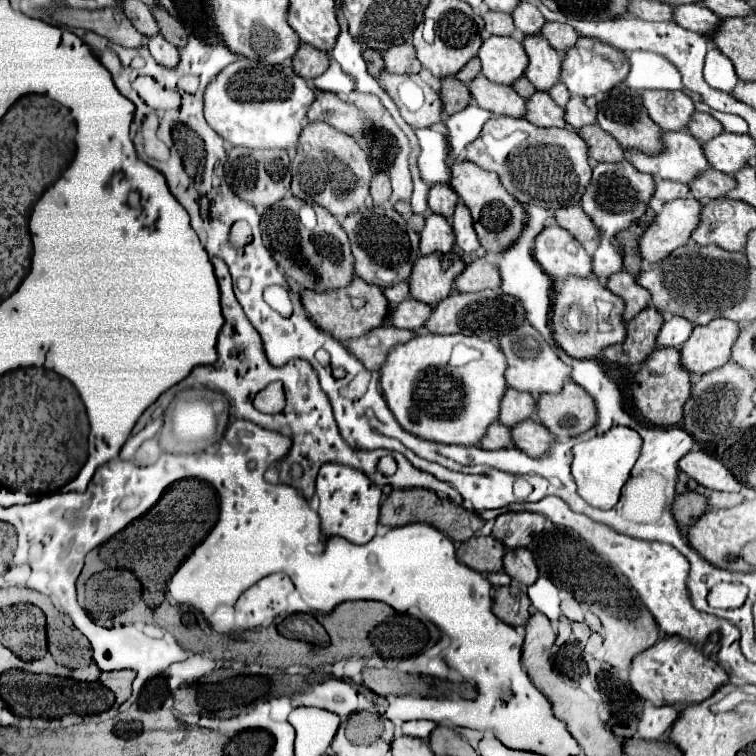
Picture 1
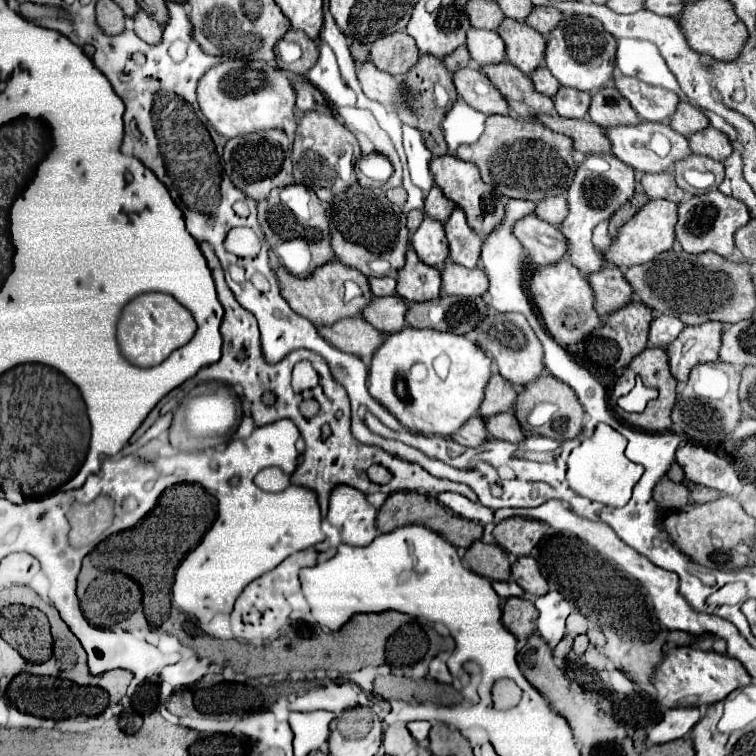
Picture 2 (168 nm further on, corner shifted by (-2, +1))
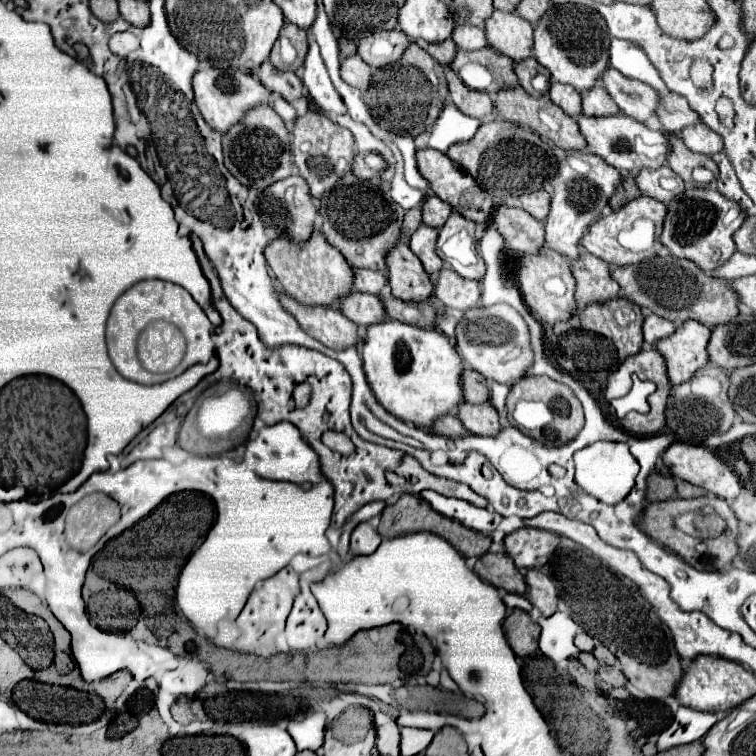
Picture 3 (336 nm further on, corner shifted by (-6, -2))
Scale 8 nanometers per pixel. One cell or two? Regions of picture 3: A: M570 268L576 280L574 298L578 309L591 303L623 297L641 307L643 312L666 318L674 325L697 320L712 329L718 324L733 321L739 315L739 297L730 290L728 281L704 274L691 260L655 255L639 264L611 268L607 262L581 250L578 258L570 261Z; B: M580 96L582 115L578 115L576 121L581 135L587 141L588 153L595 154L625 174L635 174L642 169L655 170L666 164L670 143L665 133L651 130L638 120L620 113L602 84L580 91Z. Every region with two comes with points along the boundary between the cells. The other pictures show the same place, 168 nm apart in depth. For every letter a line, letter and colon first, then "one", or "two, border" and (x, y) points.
A: two, border (611, 268), (610, 277), (618, 285), (620, 296)
B: two, border (620, 113), (601, 116), (582, 115)

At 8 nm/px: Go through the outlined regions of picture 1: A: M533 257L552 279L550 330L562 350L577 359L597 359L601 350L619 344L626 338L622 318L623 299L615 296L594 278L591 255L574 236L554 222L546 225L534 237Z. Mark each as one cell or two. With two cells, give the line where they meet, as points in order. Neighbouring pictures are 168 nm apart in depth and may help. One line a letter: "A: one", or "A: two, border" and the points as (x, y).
A: two, border (593, 277), (566, 275), (552, 279)

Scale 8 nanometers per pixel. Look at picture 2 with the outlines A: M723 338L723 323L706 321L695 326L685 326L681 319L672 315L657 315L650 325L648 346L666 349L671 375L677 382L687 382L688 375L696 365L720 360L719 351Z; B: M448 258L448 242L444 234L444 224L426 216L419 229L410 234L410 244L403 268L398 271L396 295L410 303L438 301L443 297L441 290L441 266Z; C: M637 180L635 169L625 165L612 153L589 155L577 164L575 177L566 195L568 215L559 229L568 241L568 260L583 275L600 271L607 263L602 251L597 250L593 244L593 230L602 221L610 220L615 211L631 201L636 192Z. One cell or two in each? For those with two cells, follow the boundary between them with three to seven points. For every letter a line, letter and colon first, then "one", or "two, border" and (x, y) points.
A: two, border (686, 326), (677, 338), (666, 350)
B: two, border (409, 247), (425, 263), (439, 268)
C: one

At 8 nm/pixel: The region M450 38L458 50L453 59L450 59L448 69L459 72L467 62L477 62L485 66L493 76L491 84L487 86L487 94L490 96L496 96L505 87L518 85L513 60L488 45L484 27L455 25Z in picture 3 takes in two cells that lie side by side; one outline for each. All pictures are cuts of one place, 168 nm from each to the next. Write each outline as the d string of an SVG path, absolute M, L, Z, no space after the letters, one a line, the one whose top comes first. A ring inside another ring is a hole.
M455 25L450 38L460 50L475 51L488 45L484 27L480 26Z
M489 45L475 51L458 49L453 59L450 59L447 68L459 72L463 64L467 64L467 62L477 62L489 70L493 76L491 84L487 86L487 94L490 96L496 96L499 90L505 87L518 85L517 75L513 70L513 60Z

